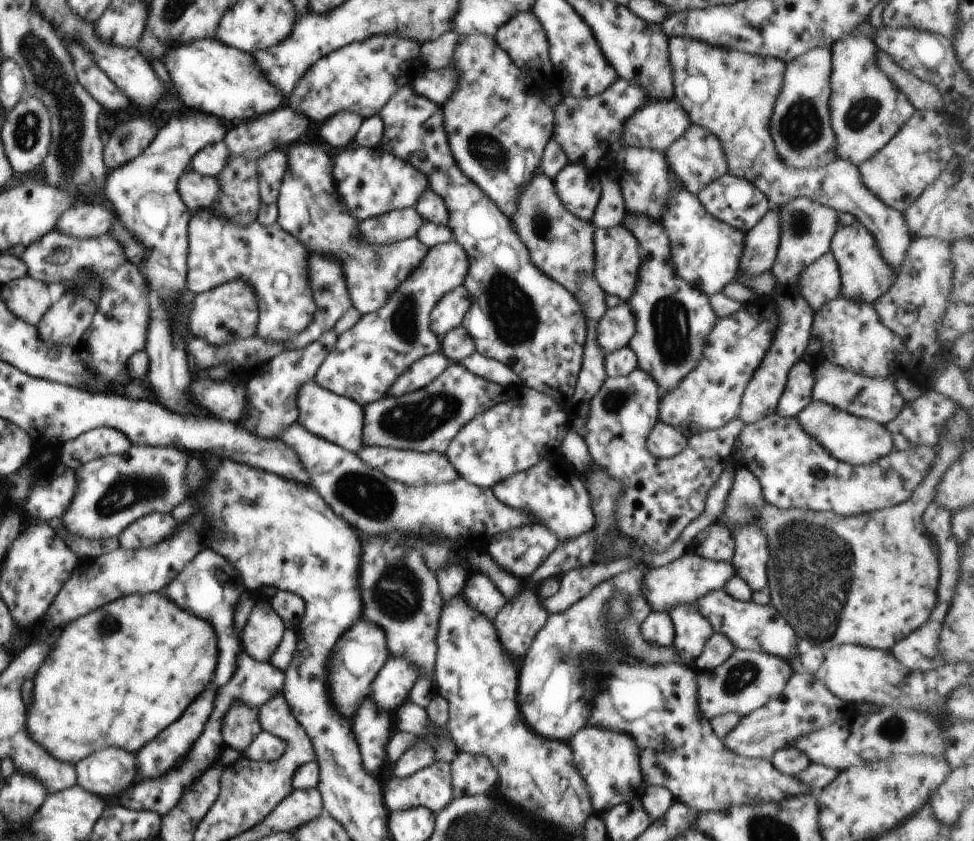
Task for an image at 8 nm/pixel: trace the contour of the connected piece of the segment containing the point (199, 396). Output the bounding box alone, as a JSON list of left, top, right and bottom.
[192,380,246,422]

